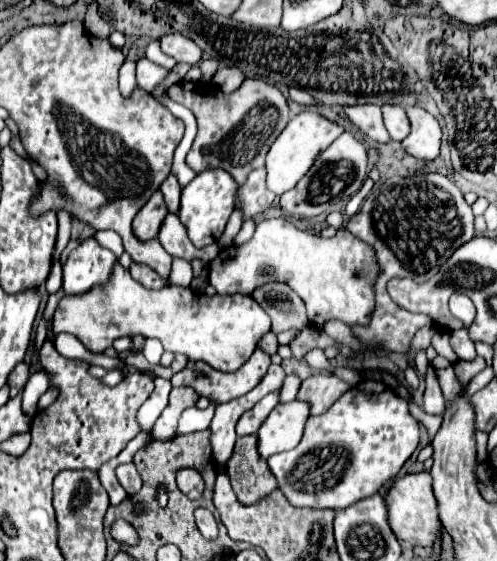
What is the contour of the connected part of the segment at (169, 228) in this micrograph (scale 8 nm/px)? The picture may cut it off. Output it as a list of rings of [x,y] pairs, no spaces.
[[[167,214],[161,228],[159,228],[159,242],[161,246],[175,258],[185,258],[185,260],[193,260],[199,258],[203,262],[211,262],[217,254],[219,254],[219,246],[213,242],[209,246],[205,246],[203,250],[195,248],[187,236],[187,228],[183,226],[183,222],[179,220],[177,214]]]

